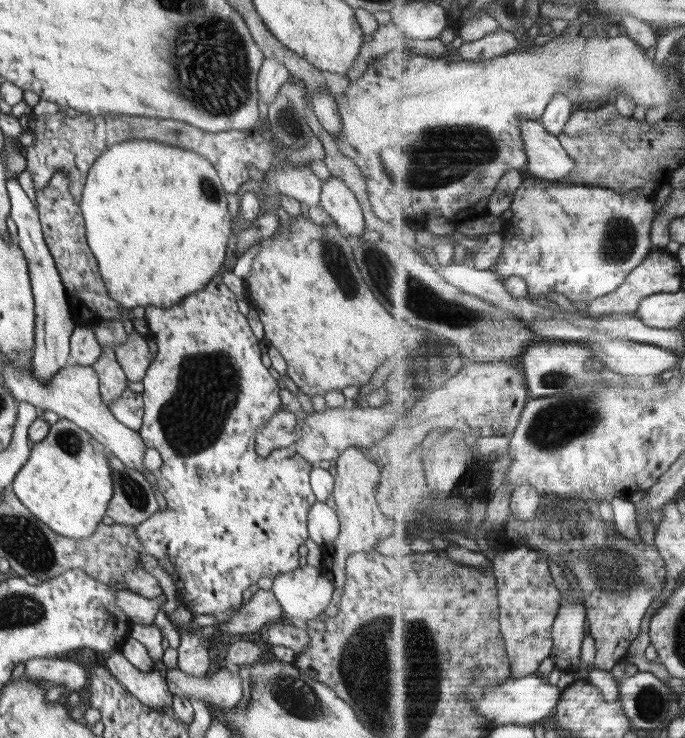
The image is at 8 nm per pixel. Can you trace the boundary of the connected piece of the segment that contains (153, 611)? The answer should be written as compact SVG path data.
M128 590L114 592L117 605L122 608L125 615L136 624L152 624L158 611L161 610L154 601L144 598Z

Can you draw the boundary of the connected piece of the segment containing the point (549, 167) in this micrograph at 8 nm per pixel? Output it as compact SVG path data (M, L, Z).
M524 117L521 121L530 155L528 168L542 179L557 181L568 178L577 167L577 160L563 145L562 139L541 119Z

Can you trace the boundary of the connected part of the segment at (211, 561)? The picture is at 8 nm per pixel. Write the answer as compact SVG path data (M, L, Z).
M214 276L214 279L208 283L208 285L199 292L194 292L188 296L185 296L178 304L171 306L170 308L158 308L157 306L148 305L145 310L144 319L146 321L146 325L148 325L149 337L153 338L154 342L156 342L158 346L158 352L156 352L156 357L152 358L152 364L148 367L146 371L146 376L143 378L144 383L144 393L143 401L144 401L144 416L143 423L141 429L139 430L140 436L143 438L144 444L148 448L155 448L160 452L160 456L162 457L163 463L160 467L160 474L158 474L158 478L152 478L154 488L162 493L162 496L166 498L167 507L165 510L159 510L157 514L154 514L148 520L145 520L142 524L138 526L134 526L137 530L137 535L139 539L142 541L144 545L145 552L147 554L152 555L159 562L159 565L164 568L168 574L172 577L176 588L178 589L178 594L181 596L180 605L186 606L189 609L192 609L192 612L195 612L196 615L210 615L217 618L217 624L223 623L224 621L230 620L232 614L234 614L234 610L238 610L240 606L242 606L242 602L244 602L244 590L248 590L249 586L254 586L260 580L260 577L267 575L268 578L272 580L275 579L275 576L282 574L283 572L290 572L291 570L296 570L299 567L298 562L300 562L300 554L298 553L298 548L300 548L300 544L304 543L306 539L309 538L309 532L307 527L307 518L310 507L316 503L316 498L311 489L311 482L309 479L309 474L311 471L310 464L314 463L314 459L312 458L312 462L310 462L310 458L305 458L303 455L298 453L296 449L293 447L282 447L276 450L270 451L264 457L260 456L255 449L256 446L256 431L257 428L261 428L261 426L265 426L271 418L280 411L282 406L282 402L280 401L280 389L283 386L281 381L277 381L270 375L268 368L262 364L262 352L260 351L260 341L258 338L252 333L252 329L248 325L248 320L244 314L238 311L238 304L236 303L237 298L234 296L230 290L224 285L224 282L221 278Z

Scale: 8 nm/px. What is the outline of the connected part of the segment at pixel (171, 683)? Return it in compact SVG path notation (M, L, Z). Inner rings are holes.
M222 667L206 678L167 668L166 680L168 690L173 695L189 700L200 698L216 708L236 707L244 698L245 683L237 670L231 667Z

